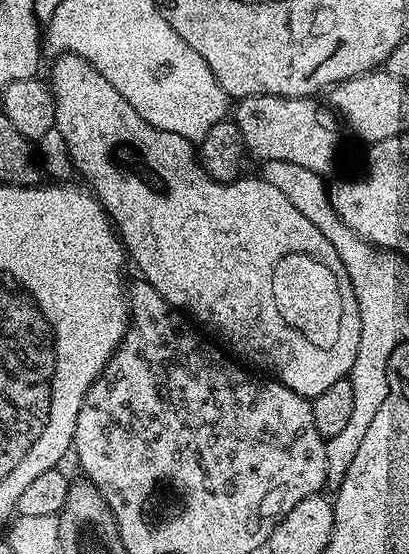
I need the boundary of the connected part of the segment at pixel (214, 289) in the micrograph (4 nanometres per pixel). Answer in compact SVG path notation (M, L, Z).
M64 53L53 62L56 63L52 66L50 85L56 101L54 129L62 136L62 140L66 140L68 155L72 158L75 173L77 175L80 173L85 178L83 181L86 183L87 189L96 195L96 199L101 202L104 211L112 219L116 233L119 234L125 251L130 255L131 265L133 262L140 269L139 277L143 281L149 282L171 306L175 306L177 310L191 316L201 327L204 325L205 331L213 330L221 338L219 341L237 359L243 360L245 363L253 362L253 364L248 363L253 367L261 366L261 368L256 368L270 372L271 377L286 384L286 388L298 392L298 396L309 400L314 399L318 396L318 392L326 392L326 388L330 388L330 384L334 384L334 380L348 377L354 364L354 356L358 356L358 340L362 336L362 320L360 319L358 300L354 296L354 288L350 284L350 276L346 272L338 252L334 252L334 244L330 244L330 240L326 240L326 236L322 236L322 232L318 232L318 228L314 228L314 224L310 224L310 220L306 220L306 216L302 216L302 212L298 212L298 208L294 208L294 204L290 204L290 200L286 200L286 196L282 196L282 192L278 192L278 188L274 188L274 184L267 177L247 178L247 176L241 176L235 182L215 182L200 167L198 150L193 143L187 142L185 138L175 135L174 132L162 131L153 124L148 124L130 106L126 97L122 96L122 93L118 92L118 89L114 88L113 84L110 84L110 81L106 80L106 77L102 76L101 72L92 67L82 56Z

